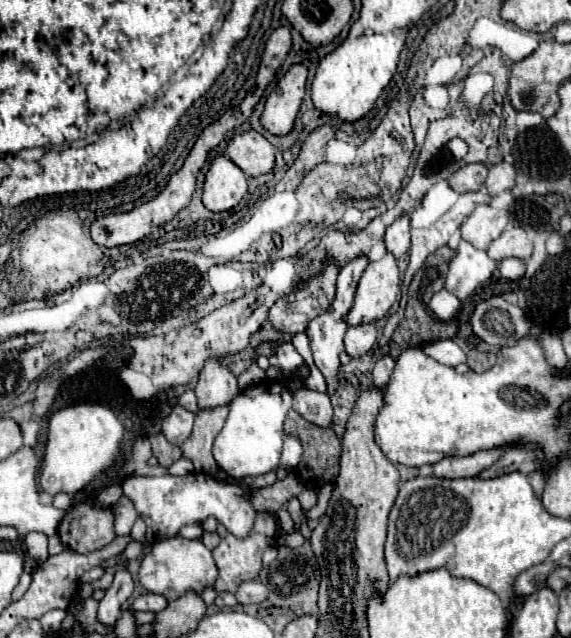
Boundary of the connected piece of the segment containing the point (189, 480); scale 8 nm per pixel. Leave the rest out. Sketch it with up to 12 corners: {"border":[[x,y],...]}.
{"border":[[203,472],[127,478],[143,552],[215,516],[247,538],[251,494]]}

